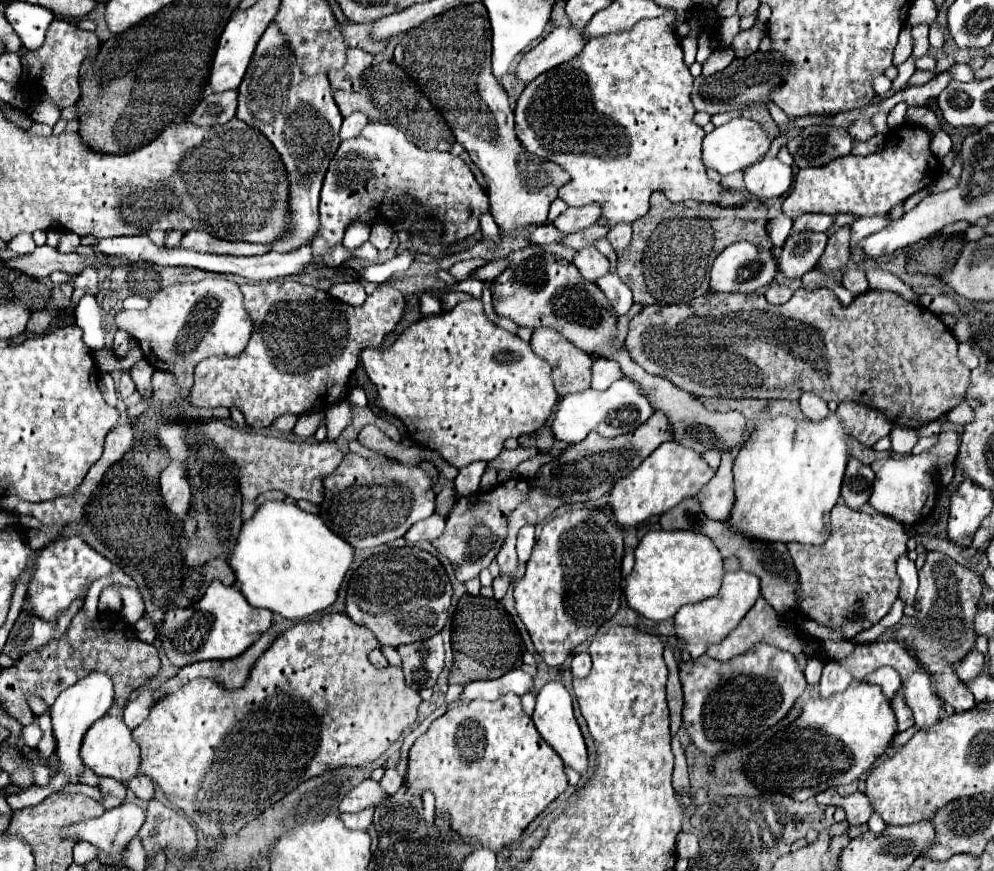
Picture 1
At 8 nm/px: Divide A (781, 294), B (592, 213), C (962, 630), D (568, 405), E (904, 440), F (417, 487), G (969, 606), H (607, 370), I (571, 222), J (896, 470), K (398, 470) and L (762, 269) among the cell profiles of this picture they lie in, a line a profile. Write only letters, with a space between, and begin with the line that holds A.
A
B I
C G
D
E
F K
H
J
L

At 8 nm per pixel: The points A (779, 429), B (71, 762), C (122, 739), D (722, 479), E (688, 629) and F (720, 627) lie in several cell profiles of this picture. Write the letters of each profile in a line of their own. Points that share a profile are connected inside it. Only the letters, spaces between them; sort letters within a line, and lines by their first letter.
A
B
C
D
E F

